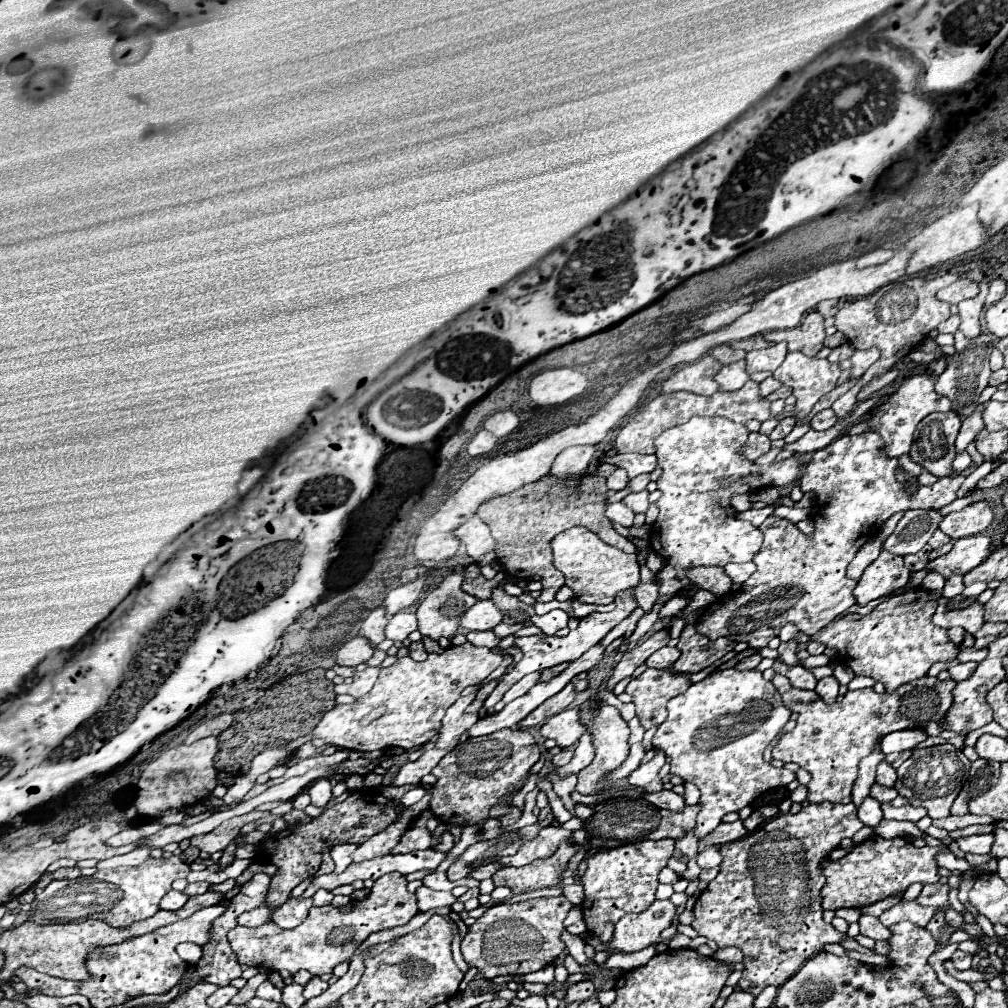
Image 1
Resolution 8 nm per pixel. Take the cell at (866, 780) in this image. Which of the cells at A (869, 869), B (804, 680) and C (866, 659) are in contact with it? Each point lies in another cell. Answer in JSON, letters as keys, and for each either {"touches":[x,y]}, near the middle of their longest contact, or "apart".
{"A":"apart","B":"apart","C":"apart"}

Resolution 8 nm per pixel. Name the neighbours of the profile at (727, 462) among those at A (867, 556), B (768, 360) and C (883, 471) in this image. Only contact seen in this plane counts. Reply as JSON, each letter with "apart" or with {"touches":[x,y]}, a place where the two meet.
{"A":"apart","B":"apart","C":{"touches":[761,543]}}

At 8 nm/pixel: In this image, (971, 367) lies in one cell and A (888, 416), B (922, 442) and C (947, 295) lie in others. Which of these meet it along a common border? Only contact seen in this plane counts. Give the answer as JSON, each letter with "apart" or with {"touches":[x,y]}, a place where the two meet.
{"A":{"touches":[940,394]},"B":{"touches":[957,413]},"C":"apart"}

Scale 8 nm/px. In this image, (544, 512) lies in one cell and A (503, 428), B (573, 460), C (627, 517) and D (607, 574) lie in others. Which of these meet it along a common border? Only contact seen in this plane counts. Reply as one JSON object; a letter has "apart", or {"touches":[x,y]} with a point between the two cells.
{"A":"apart","B":{"touches":[570,474]},"C":{"touches":[606,515]},"D":{"touches":[590,531]}}

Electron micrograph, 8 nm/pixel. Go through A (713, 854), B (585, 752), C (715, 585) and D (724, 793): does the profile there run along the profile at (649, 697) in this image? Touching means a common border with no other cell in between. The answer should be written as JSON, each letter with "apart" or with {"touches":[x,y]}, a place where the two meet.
{"A":"apart","B":"apart","C":"apart","D":{"touches":[670,700]}}

